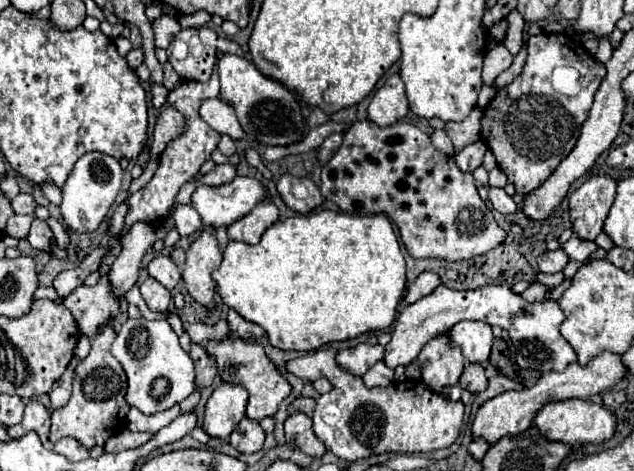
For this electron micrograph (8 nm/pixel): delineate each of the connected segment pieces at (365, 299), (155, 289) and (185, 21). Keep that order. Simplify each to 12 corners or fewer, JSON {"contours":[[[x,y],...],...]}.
{"contours":[[[324,209],[212,273],[272,347],[382,331],[406,267],[386,215]],[[148,277],[142,297],[152,311],[166,311],[170,291]],[[204,11],[180,15],[178,21],[186,27],[202,27],[212,17]]]}

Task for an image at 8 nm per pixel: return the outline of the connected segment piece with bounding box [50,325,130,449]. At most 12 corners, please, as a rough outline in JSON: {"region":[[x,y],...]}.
{"region":[[106,325],[74,371],[68,405],[52,411],[52,443],[102,447],[130,405]]}

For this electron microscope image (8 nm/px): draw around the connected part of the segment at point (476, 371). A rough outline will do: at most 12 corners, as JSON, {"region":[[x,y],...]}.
{"region":[[466,363],[460,387],[480,393],[488,387],[484,365]]}

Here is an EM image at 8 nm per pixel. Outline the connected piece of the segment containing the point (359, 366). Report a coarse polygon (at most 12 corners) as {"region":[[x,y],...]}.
{"region":[[382,345],[338,351],[340,369],[362,377],[384,357]]}

